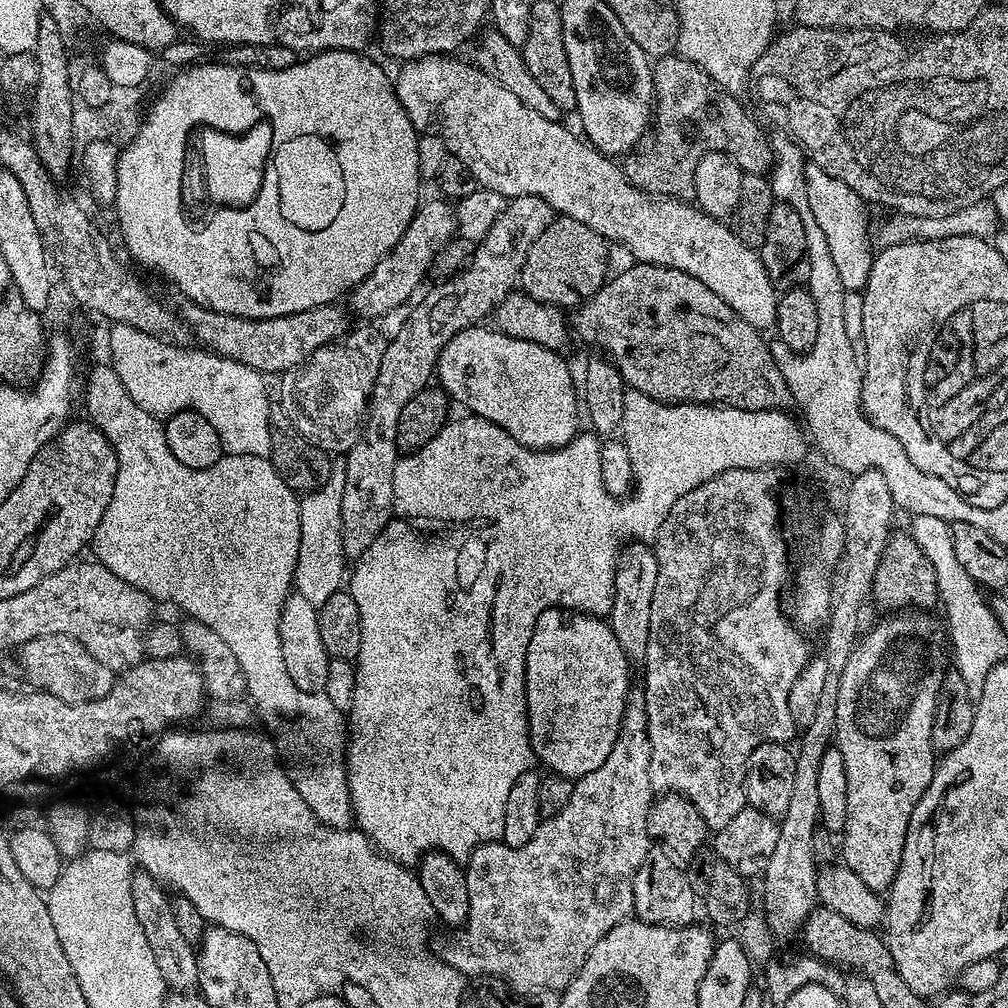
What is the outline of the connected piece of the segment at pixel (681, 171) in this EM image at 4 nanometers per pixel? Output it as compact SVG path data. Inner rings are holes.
M679 54L661 56L652 64L652 91L654 93L654 104L660 107L660 116L652 116L648 128L644 132L647 134L648 140L638 141L634 147L632 147L631 152L627 153L622 160L626 179L628 179L634 187L640 188L641 191L646 192L651 196L672 197L676 200L689 202L695 201L696 191L694 190L694 174L696 173L698 162L703 158L703 156L705 156L705 154L707 154L707 152L721 152L725 156L731 157L732 160L735 161L736 165L740 167L741 173L759 172L764 174L773 167L774 161L772 161L772 148L770 146L771 143L769 142L769 139L765 136L761 140L756 140L756 136L754 136L754 125L756 122L751 119L748 112L742 116L724 116L724 108L716 108L716 104L728 104L730 103L730 100L720 100L720 96L708 96L708 92L704 92L704 88L708 88L708 83L712 80L711 78L704 80L704 77L707 76L706 73L704 73L703 76L696 76L697 68L698 65L694 62L690 62L689 60L685 60L684 57ZM740 126L750 126L750 128L748 128L750 132L736 132L736 130L742 130Z

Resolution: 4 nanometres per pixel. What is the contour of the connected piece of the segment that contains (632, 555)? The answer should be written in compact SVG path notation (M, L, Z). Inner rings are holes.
M638 542L623 549L616 571L616 593L610 613L612 630L629 661L643 661L650 639L650 606L658 582L658 562L647 543Z

